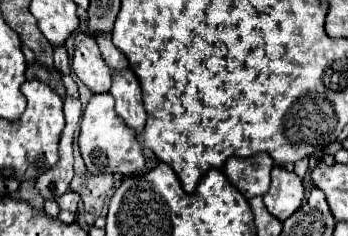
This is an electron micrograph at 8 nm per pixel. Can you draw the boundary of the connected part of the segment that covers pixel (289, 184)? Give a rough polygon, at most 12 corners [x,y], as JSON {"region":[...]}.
{"region":[[281,166],[263,196],[267,210],[285,220],[301,206],[303,178]]}

